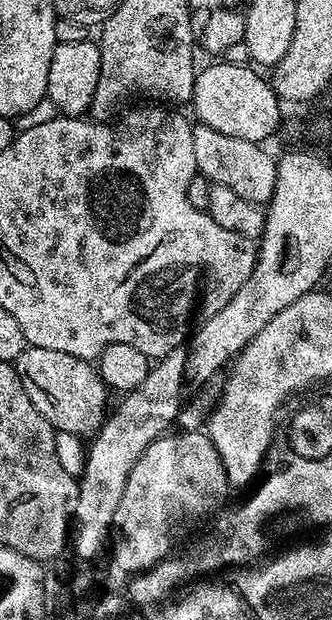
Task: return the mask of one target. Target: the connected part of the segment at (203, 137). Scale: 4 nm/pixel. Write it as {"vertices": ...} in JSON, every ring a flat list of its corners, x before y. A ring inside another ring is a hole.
{"vertices":[[199,123,192,125,194,135,194,159,196,172,213,183,230,187,242,195,242,199,257,203,267,203,274,195,274,179,276,178,277,158,271,157,264,150,263,144,234,139,234,135,222,135,222,131,214,131,214,127,206,127]]}

